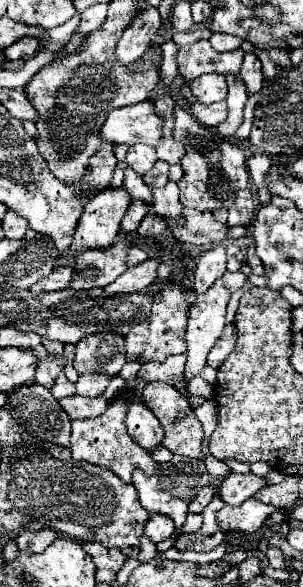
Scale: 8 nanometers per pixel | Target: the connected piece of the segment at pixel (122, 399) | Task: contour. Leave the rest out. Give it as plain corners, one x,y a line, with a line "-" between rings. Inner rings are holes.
120,393
112,397
108,403
108,409
94,419
82,419
82,421
72,421
72,439
70,439
70,451
76,461
88,461
92,465
100,465
116,473
124,483
132,483
132,473
136,469
144,471
144,475
152,475
158,471
158,463
144,451
136,441
126,431
124,425
124,413
128,409
128,393

